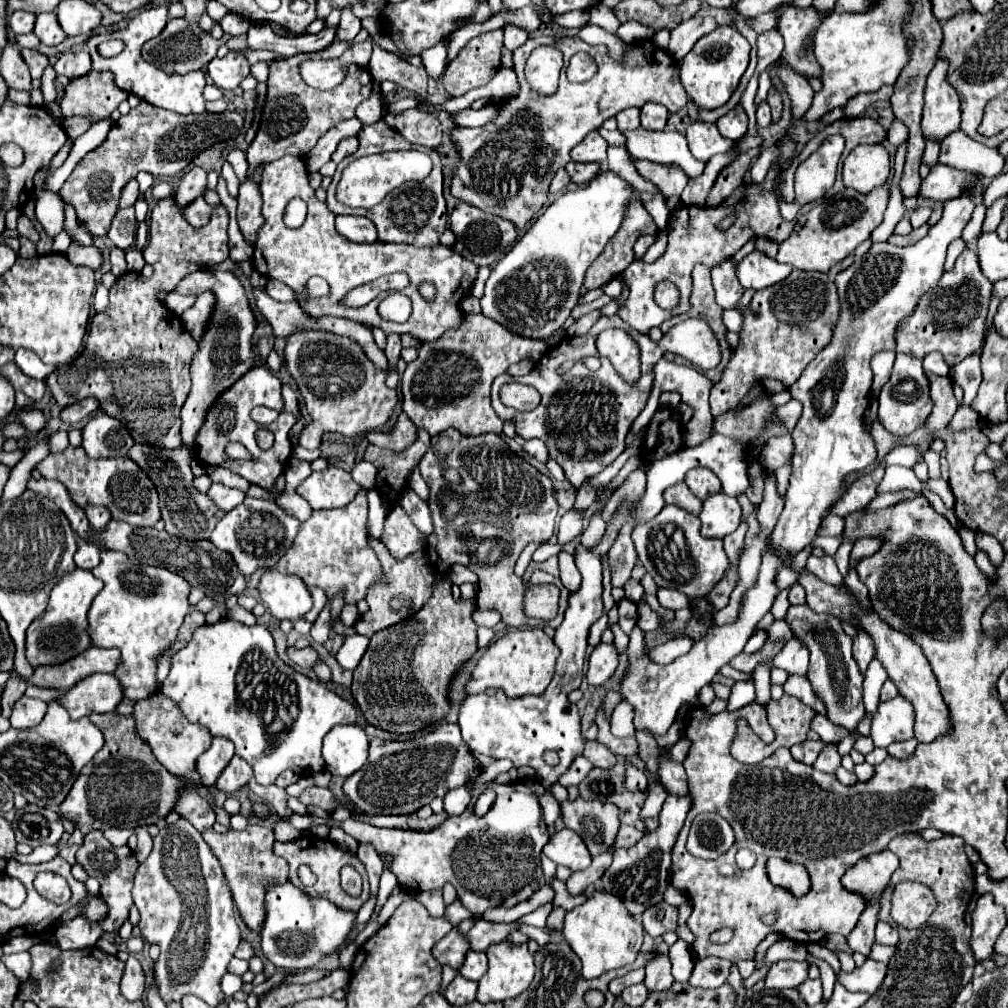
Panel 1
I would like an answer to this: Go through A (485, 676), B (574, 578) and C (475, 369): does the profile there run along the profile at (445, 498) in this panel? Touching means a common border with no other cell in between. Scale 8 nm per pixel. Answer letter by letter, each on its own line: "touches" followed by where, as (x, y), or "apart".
A: touches (526, 627)
B: touches (567, 588)
C: touches (465, 434)

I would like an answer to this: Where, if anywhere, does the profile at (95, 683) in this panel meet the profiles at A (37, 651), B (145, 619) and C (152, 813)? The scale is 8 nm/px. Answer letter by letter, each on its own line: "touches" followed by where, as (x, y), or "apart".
A: apart
B: touches (119, 684)
C: touches (102, 712)

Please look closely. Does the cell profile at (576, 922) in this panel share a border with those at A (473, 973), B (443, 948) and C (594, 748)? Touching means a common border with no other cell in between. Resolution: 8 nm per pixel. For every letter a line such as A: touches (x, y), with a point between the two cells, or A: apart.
A: apart
B: apart
C: apart

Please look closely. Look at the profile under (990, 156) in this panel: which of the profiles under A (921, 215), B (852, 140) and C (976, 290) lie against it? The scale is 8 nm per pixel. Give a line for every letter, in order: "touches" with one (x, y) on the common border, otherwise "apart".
A: apart
B: apart
C: apart

